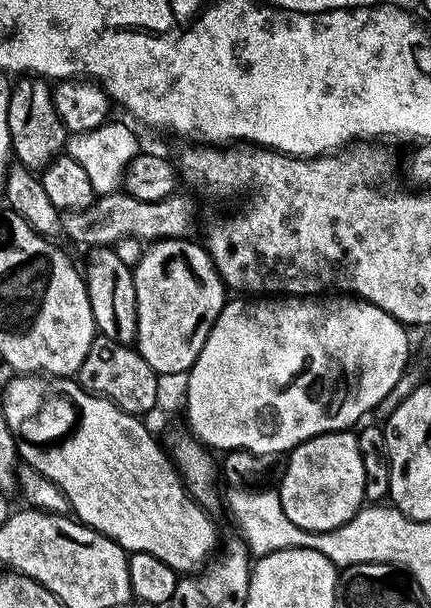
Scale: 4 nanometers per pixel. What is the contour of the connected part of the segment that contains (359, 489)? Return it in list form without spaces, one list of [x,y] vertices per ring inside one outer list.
[[[354,430],[330,431],[321,433],[301,445],[297,445],[286,456],[287,467],[283,470],[283,478],[277,484],[281,497],[281,509],[285,509],[285,517],[306,531],[332,531],[345,521],[352,519],[365,503],[365,461],[361,461],[359,437]]]

